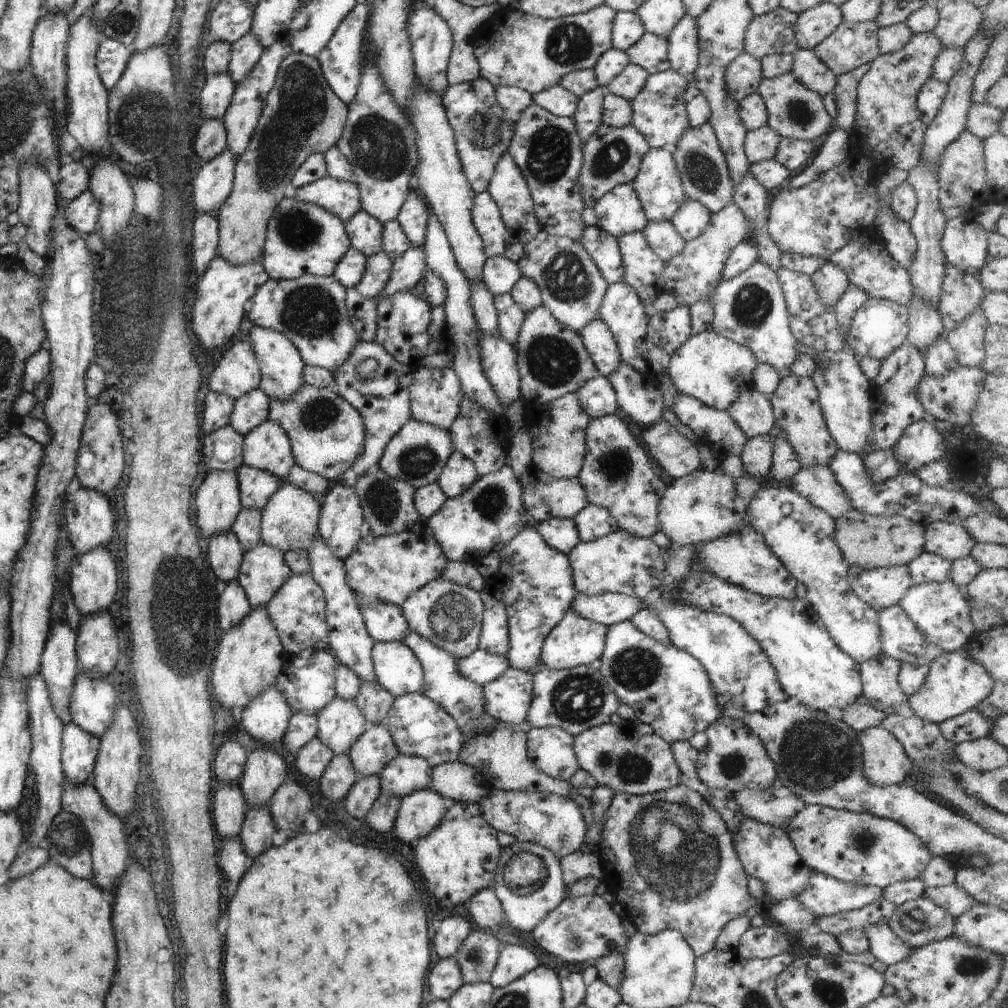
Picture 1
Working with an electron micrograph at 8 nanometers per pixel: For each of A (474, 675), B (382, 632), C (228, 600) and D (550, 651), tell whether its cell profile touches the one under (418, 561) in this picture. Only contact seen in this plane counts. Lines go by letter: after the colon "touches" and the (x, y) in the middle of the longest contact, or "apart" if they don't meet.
A: apart
B: touches (380, 602)
C: apart
D: apart

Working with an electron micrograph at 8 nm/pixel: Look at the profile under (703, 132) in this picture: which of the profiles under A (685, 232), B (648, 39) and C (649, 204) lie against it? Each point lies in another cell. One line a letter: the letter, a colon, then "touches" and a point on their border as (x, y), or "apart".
A: touches (699, 203)
B: apart
C: touches (678, 176)

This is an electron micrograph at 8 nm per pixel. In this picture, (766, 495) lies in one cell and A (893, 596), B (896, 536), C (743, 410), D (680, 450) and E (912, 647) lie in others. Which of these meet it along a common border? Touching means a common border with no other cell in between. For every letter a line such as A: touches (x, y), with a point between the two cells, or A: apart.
A: touches (854, 592)
B: touches (836, 546)
C: apart
D: apart
E: touches (879, 632)

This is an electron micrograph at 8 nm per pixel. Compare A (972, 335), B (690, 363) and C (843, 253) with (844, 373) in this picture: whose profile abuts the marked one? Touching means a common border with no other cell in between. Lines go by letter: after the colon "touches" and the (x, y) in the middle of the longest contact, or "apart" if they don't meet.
A: apart
B: apart
C: apart

